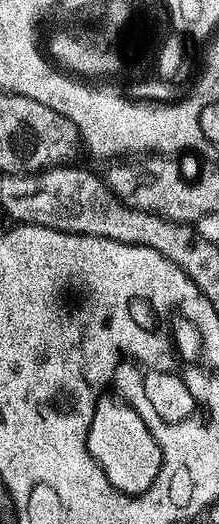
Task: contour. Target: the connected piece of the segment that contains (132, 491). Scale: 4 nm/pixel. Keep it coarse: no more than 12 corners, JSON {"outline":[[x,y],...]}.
{"outline":[[120,398],[97,401],[89,453],[113,488],[139,496],[161,451]]}

